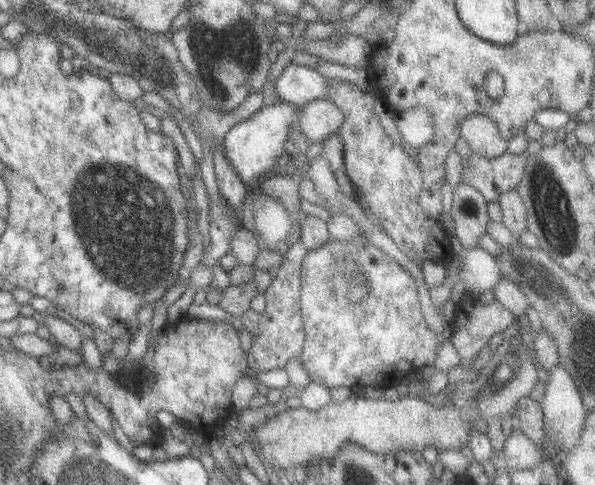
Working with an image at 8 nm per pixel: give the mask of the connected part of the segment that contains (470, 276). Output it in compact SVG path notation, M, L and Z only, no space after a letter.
M447 232L447 236L451 243L451 250L461 260L457 277L463 283L466 292L474 296L473 293L491 290L501 279L495 257L478 245L468 248L461 247L453 234Z

